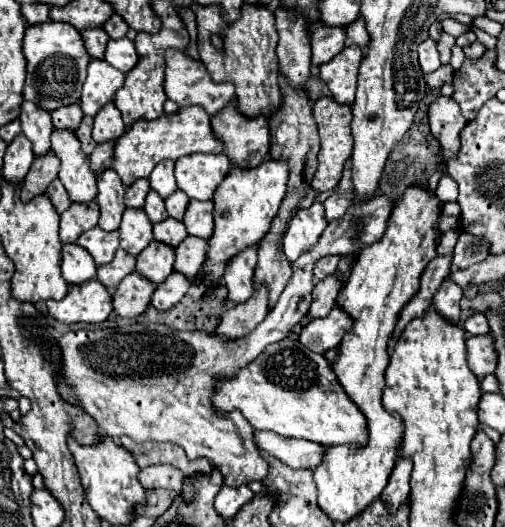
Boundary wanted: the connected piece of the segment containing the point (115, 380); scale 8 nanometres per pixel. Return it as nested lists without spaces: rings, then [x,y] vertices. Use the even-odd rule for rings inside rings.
[[[348,212],[332,220],[328,228],[322,232],[314,248],[310,248],[306,254],[302,254],[296,262],[292,262],[292,278],[284,292],[280,294],[278,302],[270,308],[268,316],[244,338],[230,340],[226,336],[218,336],[216,332],[204,332],[204,330],[174,330],[166,324],[156,322],[136,322],[120,328],[106,328],[106,330],[80,330],[70,332],[64,336],[62,352],[64,352],[64,368],[62,368],[62,382],[60,392],[66,400],[78,400],[82,408],[92,414],[92,418],[98,422],[98,426],[106,432],[106,436],[130,436],[136,442],[172,442],[184,448],[186,456],[190,460],[196,458],[208,458],[224,476],[226,486],[242,486],[252,480],[264,480],[268,476],[268,462],[260,456],[260,450],[254,444],[252,426],[246,424],[244,416],[234,410],[228,416],[220,416],[212,408],[210,396],[214,394],[214,382],[218,378],[232,378],[240,368],[250,364],[268,344],[280,342],[290,332],[300,326],[304,320],[310,304],[312,304],[312,290],[314,290],[314,264],[324,256],[352,256],[358,250],[358,244],[354,244],[354,234],[350,232],[350,224],[354,224],[354,216]]]

